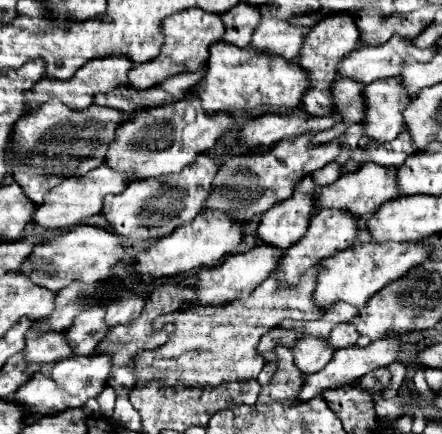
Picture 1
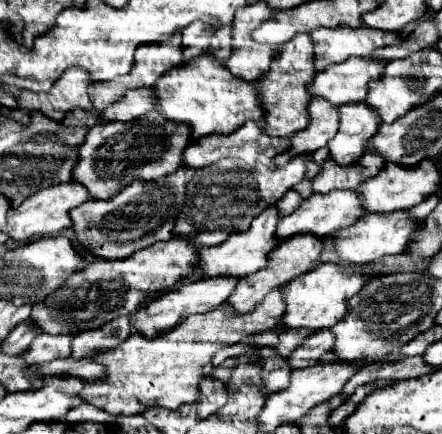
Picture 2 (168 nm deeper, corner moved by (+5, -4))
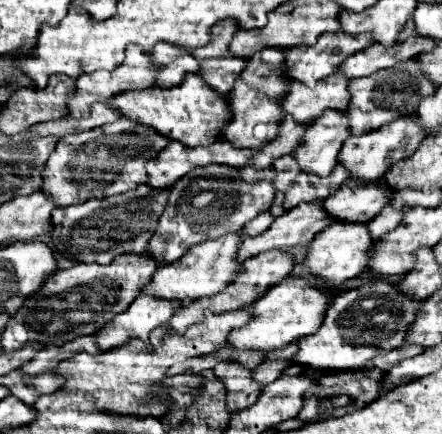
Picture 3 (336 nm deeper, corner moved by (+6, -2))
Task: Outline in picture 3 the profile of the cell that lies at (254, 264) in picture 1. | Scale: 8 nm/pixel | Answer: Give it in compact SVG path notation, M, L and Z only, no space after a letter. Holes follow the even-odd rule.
M140 294L124 314L118 314L102 330L98 330L98 346L104 350L122 346L134 338L148 342L154 328L166 326L182 302L162 302L162 298L150 298Z

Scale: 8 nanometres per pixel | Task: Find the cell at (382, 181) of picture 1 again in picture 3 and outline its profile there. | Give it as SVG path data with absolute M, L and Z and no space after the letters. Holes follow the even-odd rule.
M322 200L302 202L284 216L278 216L270 230L244 240L238 248L238 258L246 260L272 248L288 250L296 244L310 244L314 234L322 232L332 222L334 218L326 218L326 210L322 210Z

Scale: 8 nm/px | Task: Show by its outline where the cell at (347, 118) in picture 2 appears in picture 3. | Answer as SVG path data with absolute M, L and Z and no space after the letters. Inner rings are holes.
M326 110L320 118L310 122L300 148L294 152L298 164L306 172L328 176L338 164L338 150L350 136L346 116L342 110Z

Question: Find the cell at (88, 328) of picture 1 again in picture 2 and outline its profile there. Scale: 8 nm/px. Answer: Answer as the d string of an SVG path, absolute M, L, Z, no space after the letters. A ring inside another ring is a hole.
M39 334L33 338L29 348L21 354L27 364L41 364L47 360L67 358L71 354L71 340L73 336L51 336Z

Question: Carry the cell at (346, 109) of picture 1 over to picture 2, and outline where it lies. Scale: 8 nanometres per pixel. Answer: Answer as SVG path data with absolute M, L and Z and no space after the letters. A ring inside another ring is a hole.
M311 98L307 104L309 112L309 126L303 132L297 132L291 136L289 152L293 154L307 154L319 148L327 146L327 140L335 136L339 128L339 108L333 104L327 104L327 100L315 100Z

